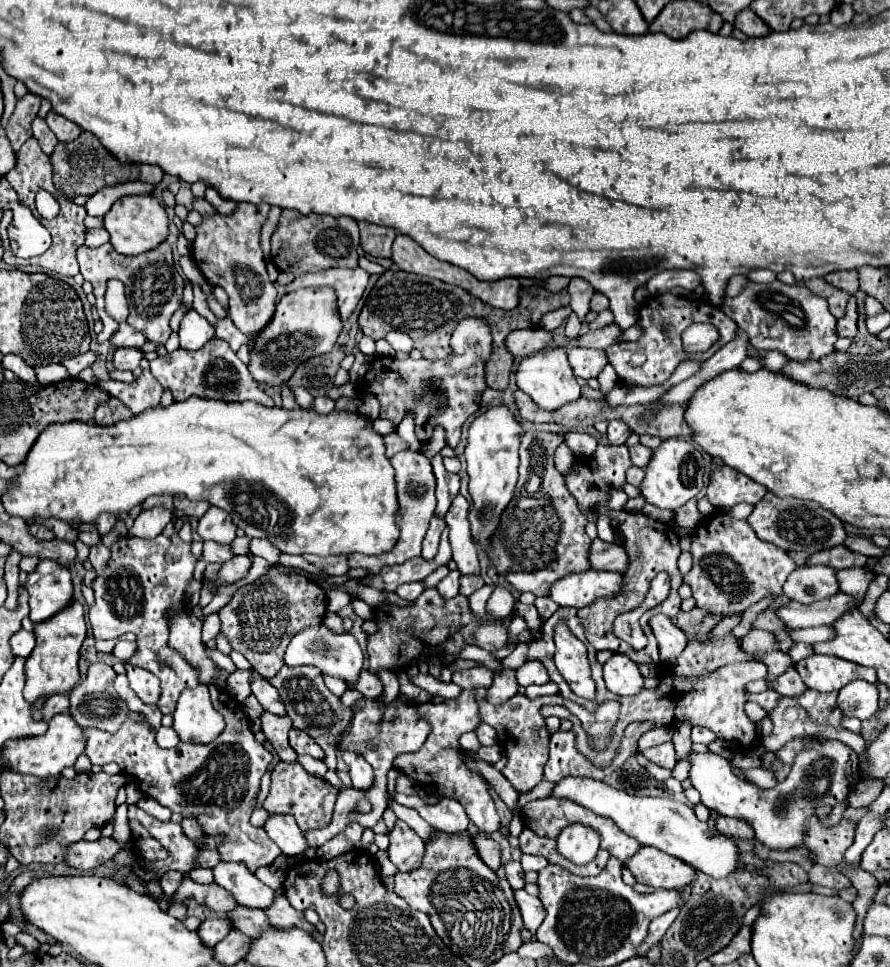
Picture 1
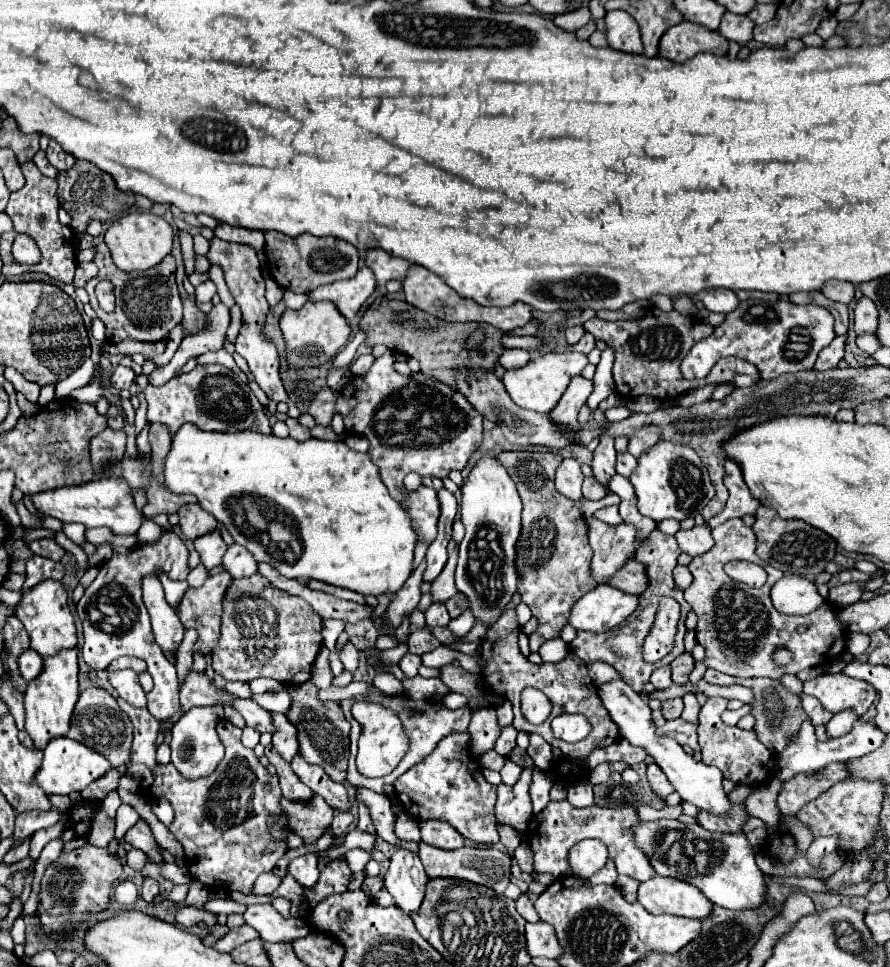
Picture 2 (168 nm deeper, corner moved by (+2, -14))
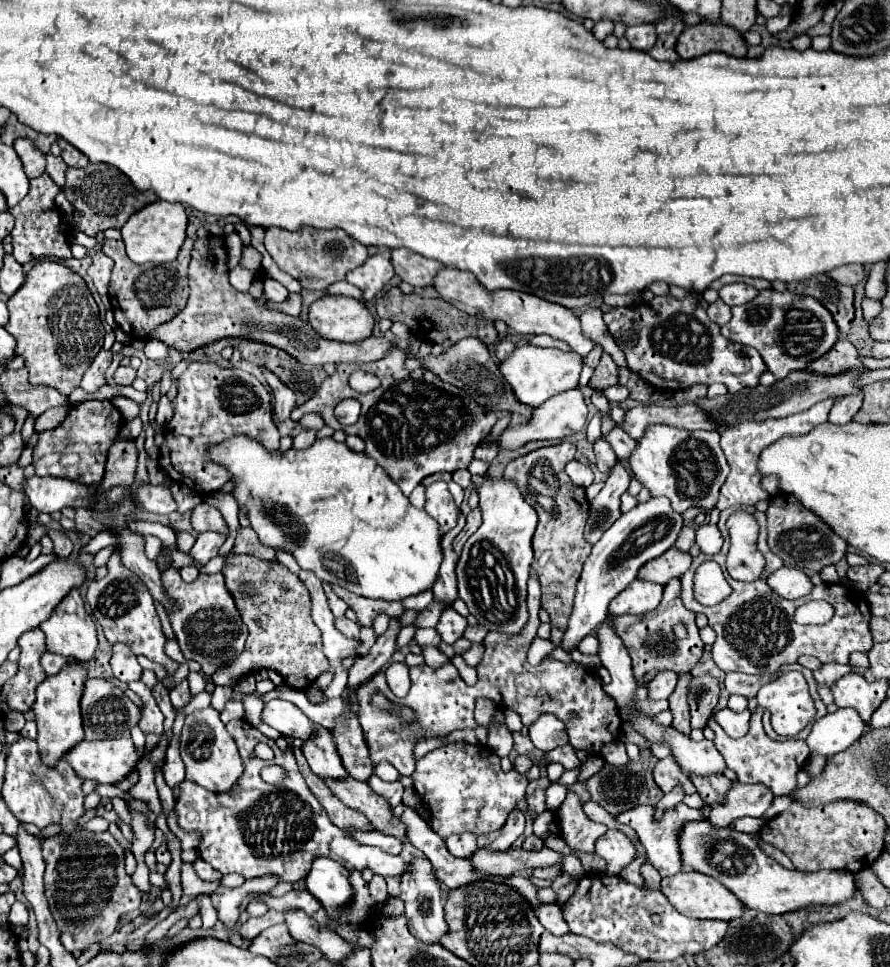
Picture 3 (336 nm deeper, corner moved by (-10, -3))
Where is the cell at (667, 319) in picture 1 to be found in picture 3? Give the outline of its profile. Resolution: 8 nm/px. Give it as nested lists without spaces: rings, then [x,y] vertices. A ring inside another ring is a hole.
[[[689,293],[685,299],[667,295],[655,297],[649,305],[611,307],[607,313],[603,313],[603,321],[607,323],[617,345],[623,349],[627,367],[651,387],[673,393],[695,383],[723,383],[731,393],[735,393],[743,387],[757,385],[759,375],[767,369],[763,357],[753,347],[727,341],[719,333],[719,325],[707,317],[707,307],[709,303],[695,293]],[[633,333],[635,339],[625,343],[623,337]]]

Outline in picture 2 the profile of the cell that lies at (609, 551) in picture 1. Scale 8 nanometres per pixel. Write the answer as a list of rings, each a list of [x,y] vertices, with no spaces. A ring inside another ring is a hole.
[[[631,559],[625,564],[625,568],[621,568],[621,570],[609,580],[609,586],[619,588],[621,592],[639,596],[641,592],[645,592],[647,582],[649,582],[649,578],[645,576],[645,564]]]

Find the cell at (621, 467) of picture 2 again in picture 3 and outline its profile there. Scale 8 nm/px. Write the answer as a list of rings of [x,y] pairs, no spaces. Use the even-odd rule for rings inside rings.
[[[615,427],[605,439],[611,443],[615,455],[617,455],[621,461],[629,461],[631,453],[637,449],[637,441],[635,441],[633,437],[629,437],[629,435],[627,435],[623,429],[619,429],[619,427]]]

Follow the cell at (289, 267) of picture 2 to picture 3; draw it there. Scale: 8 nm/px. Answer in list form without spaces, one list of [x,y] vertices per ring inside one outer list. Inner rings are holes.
[[[269,227],[265,235],[265,249],[273,257],[273,261],[279,265],[281,271],[293,275],[303,289],[311,291],[323,291],[327,285],[335,281],[343,281],[345,273],[361,267],[367,259],[367,247],[349,237],[343,229],[313,229],[305,227],[299,231],[285,231],[277,227]]]

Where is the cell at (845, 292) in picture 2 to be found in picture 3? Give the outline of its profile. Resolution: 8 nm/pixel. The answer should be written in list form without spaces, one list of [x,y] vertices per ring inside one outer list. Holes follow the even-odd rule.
[[[847,265],[847,267],[837,267],[829,273],[829,277],[841,285],[851,285],[855,287],[857,283],[863,281],[865,273],[863,273],[863,267],[861,265]]]

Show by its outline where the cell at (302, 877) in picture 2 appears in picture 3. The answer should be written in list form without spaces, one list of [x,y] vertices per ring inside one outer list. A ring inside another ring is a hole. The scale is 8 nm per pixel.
[[[329,857],[313,861],[309,875],[305,877],[307,889],[321,901],[331,921],[337,921],[337,909],[349,903],[353,889],[349,883],[349,871]]]

